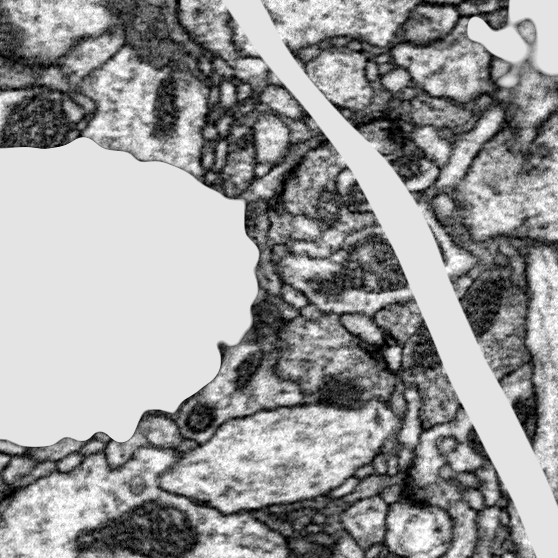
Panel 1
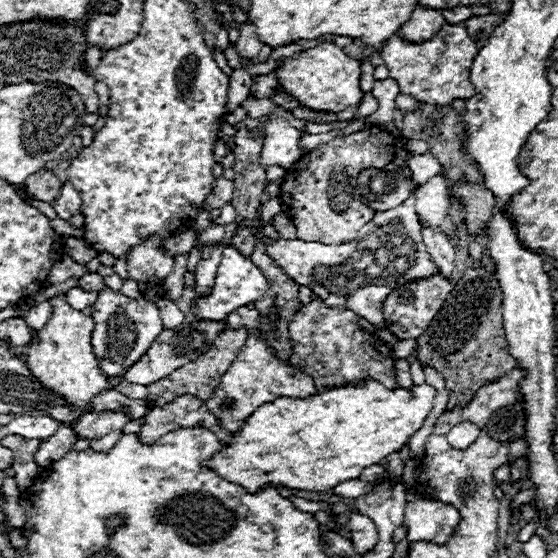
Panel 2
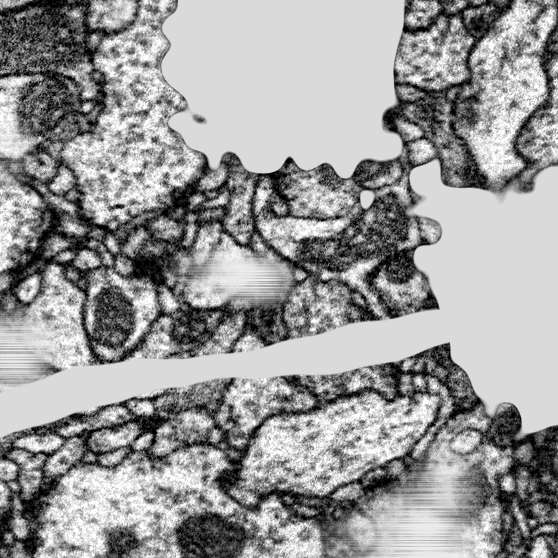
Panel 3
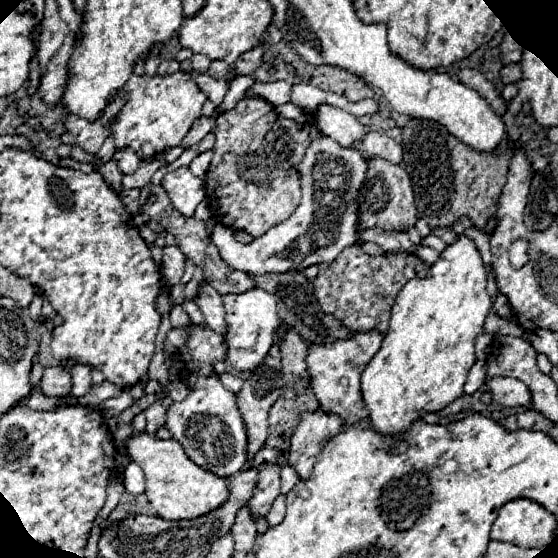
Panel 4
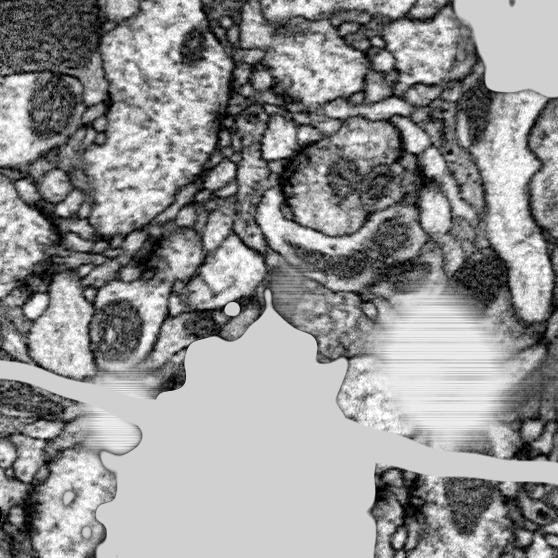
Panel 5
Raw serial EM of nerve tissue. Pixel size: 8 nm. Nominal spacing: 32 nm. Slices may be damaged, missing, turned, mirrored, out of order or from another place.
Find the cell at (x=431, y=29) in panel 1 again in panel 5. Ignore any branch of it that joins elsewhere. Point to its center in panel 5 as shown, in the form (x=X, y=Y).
(x=431, y=0)

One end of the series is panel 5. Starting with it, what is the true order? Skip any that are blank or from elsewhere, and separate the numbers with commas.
5, 4, 3, 2, 1

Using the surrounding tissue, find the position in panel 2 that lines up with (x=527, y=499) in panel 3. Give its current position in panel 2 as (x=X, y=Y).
(x=525, y=492)

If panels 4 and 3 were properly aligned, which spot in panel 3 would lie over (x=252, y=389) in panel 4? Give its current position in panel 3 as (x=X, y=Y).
(x=178, y=324)

